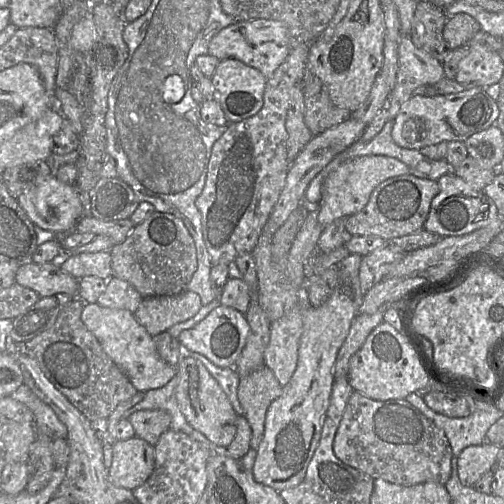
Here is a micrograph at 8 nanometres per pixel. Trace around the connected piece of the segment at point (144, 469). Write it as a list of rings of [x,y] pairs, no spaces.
[[[135,436],[116,441],[112,452],[109,478],[116,487],[133,491],[144,484],[153,472],[155,446],[144,439]]]

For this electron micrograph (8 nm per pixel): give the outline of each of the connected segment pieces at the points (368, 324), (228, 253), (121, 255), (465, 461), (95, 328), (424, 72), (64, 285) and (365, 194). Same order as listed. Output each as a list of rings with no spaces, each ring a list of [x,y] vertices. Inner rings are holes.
[[[382,306],[374,314],[358,313],[353,319],[347,338],[339,349],[334,364],[334,378],[348,377],[349,361],[364,344],[368,335],[380,325],[384,319],[384,312],[390,306]]]
[[[294,42],[287,59],[268,79],[261,110],[252,117],[230,123],[224,134],[213,145],[206,182],[196,199],[196,206],[202,218],[202,235],[212,266],[228,265],[239,254],[253,251],[286,183],[287,173],[292,163],[287,156],[286,119],[290,107],[291,89],[301,82],[306,69],[306,44],[312,43]]]
[[[154,211],[143,222],[135,225],[127,238],[112,247],[111,267],[114,277],[131,284],[143,298],[172,296],[186,291],[186,287],[197,269],[197,254],[193,238],[178,217]]]
[[[489,442],[465,448],[457,462],[457,471],[463,486],[472,487],[483,474],[493,470],[501,447]]]
[[[98,303],[84,304],[81,320],[97,338],[108,357],[127,375],[140,392],[161,388],[177,374],[177,366],[161,359],[153,337],[136,320],[133,313],[123,309],[112,309]]]
[[[401,34],[398,46],[398,71],[393,90],[386,99],[388,120],[394,119],[412,92],[422,85],[434,85],[444,75],[442,63],[417,48],[410,35]]]
[[[57,262],[21,264],[15,275],[15,283],[30,288],[40,297],[64,294],[78,298],[78,281],[59,267]]]
[[[369,155],[349,159],[332,171],[324,180],[318,204],[318,221],[323,228],[341,217],[360,212],[368,203],[373,190],[385,180],[410,173],[400,160],[384,155]]]

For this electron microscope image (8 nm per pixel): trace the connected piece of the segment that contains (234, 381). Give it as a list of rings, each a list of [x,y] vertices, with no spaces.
[[[183,350],[183,357],[193,357],[202,362],[209,373],[217,380],[227,397],[229,398],[233,409],[238,415],[244,415],[244,409],[238,399],[238,385],[240,377],[234,367],[219,367],[212,363],[205,356],[192,351]]]

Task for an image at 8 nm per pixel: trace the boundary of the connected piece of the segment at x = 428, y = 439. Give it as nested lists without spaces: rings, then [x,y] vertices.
[[[354,391],[336,431],[333,451],[344,464],[371,478],[403,486],[425,482],[445,486],[452,474],[453,453],[444,431],[406,399],[376,401]]]

